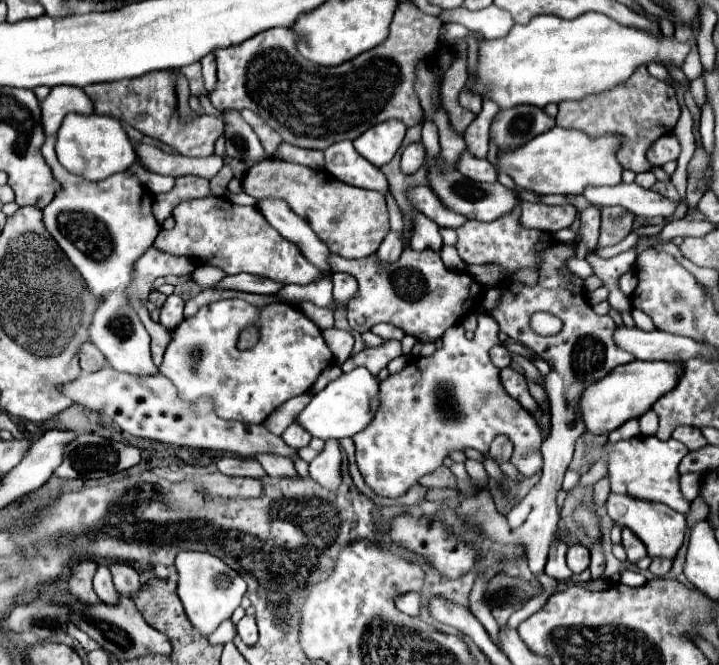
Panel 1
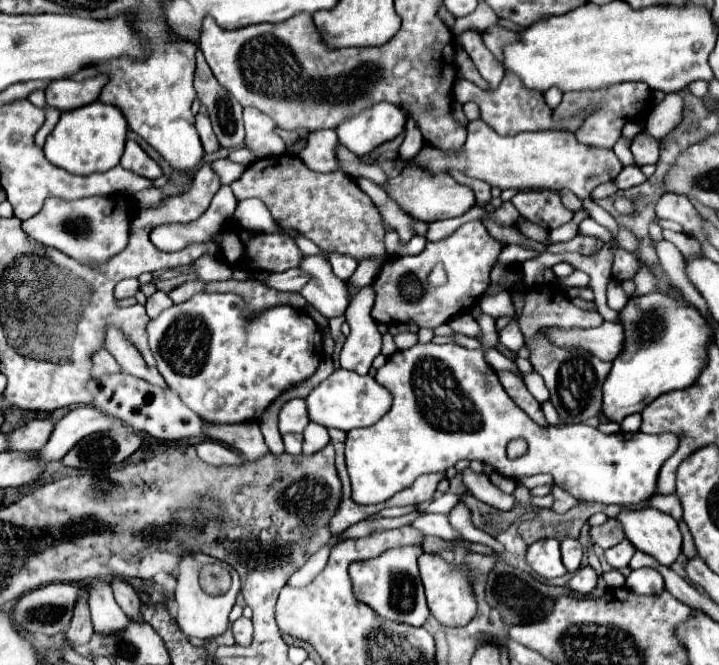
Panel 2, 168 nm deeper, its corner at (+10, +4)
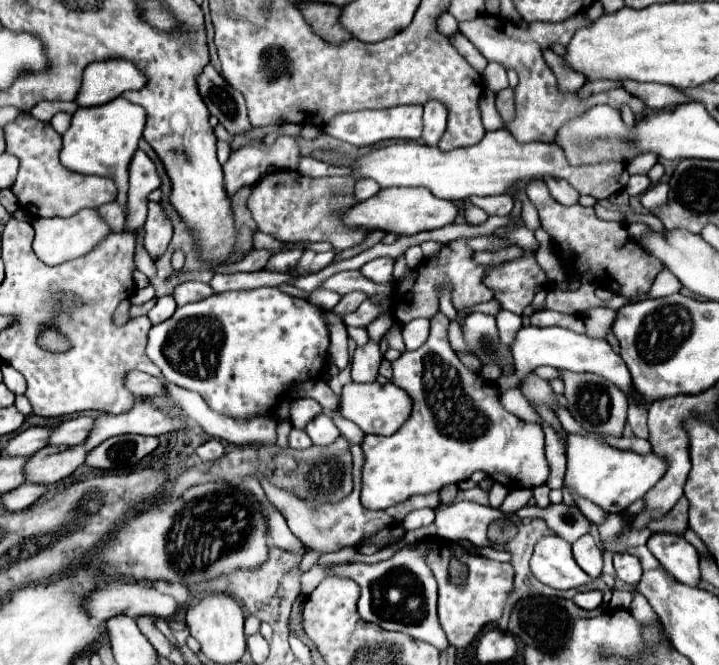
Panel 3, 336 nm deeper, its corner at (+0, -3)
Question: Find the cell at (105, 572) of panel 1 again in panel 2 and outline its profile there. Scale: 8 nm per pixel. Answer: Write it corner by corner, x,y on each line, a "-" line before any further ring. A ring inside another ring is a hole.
92,583
88,587
88,603
92,611
92,623
96,633
114,633
128,625
128,617
118,607
108,583

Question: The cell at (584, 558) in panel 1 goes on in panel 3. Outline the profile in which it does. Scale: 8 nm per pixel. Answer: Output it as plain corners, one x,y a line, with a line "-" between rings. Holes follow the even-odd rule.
590,534
574,542
572,552
574,560
586,574
590,574
592,578
598,578
602,574
602,548
596,544
596,540

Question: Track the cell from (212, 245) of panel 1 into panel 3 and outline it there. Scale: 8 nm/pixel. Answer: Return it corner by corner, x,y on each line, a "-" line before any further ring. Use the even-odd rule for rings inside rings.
304,250
296,270
290,274
314,274
322,268
326,268
334,258
334,252
314,252
314,250

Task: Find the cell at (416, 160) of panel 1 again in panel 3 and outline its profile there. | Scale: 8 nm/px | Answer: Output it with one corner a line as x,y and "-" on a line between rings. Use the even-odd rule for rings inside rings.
430,100
424,104
424,134
422,140
428,146
436,146
446,130
446,106
440,100

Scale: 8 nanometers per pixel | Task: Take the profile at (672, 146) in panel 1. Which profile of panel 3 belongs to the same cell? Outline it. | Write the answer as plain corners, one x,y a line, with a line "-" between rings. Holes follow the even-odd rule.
642,154
636,160
626,164
628,174
648,174
648,170
658,162
658,158
654,154

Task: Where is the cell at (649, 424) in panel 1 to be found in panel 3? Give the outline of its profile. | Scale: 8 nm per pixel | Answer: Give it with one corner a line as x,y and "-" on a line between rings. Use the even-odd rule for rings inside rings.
522,326
516,332
516,338
512,342
512,354
514,354
515,373
509,377
500,376
495,382
501,395
510,388
516,387
522,380
522,376
526,376
526,372
532,372
538,366
554,366
554,368
570,370
570,372
592,372
592,374
598,374
606,380
612,380
612,384
618,386
626,394
626,398
628,398
628,424
638,438
648,440
648,426
646,426
648,404
644,404
640,398
634,398
636,390
632,384
632,376
630,376
624,360
620,358
620,354
616,354
606,340
596,340
596,338
590,338
586,334
576,334
566,328

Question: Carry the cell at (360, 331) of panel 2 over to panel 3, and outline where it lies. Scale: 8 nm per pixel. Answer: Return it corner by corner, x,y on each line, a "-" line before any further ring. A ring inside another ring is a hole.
368,342
362,348
356,348
352,360
352,380
354,382
374,382
378,376
378,366
382,362
382,354
376,342

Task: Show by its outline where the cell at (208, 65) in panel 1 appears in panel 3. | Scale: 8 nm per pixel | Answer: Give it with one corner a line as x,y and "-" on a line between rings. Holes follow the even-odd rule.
212,64
204,66
204,70
196,76
196,86
210,114
216,116
228,132
246,134
250,130
244,96
226,84
226,80
212,68

